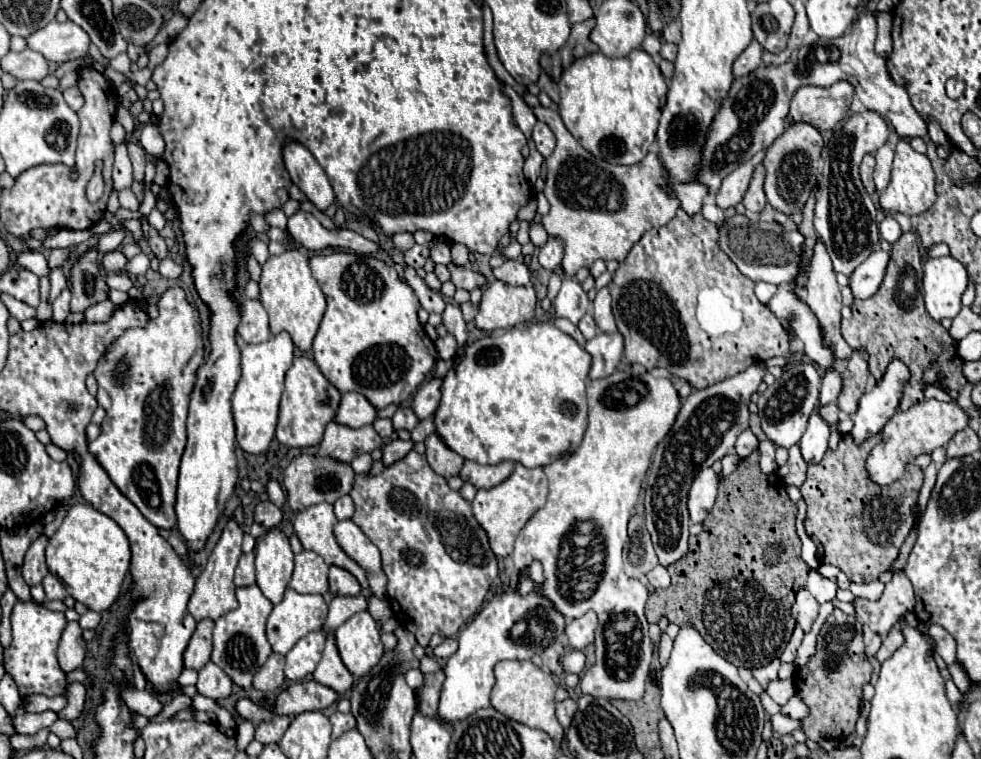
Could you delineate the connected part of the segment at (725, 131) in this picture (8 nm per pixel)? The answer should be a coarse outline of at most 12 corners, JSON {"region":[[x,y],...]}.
{"region":[[875,15],[735,79],[703,145],[721,181],[781,133],[803,85],[847,79],[901,137],[927,123],[873,51]]}

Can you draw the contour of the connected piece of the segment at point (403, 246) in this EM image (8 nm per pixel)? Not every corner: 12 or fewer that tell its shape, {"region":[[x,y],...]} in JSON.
{"region":[[396,233],[394,247],[403,253],[415,244],[413,234]]}

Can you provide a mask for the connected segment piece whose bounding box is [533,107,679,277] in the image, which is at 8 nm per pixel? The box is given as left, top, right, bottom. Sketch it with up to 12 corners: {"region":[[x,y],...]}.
{"region":[[555,107],[541,219],[565,241],[563,271],[623,261],[679,199],[659,153],[593,157]]}

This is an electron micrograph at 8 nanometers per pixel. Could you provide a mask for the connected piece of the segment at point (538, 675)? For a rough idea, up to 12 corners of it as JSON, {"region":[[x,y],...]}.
{"region":[[499,661],[491,707],[555,741],[551,675],[531,661]]}

